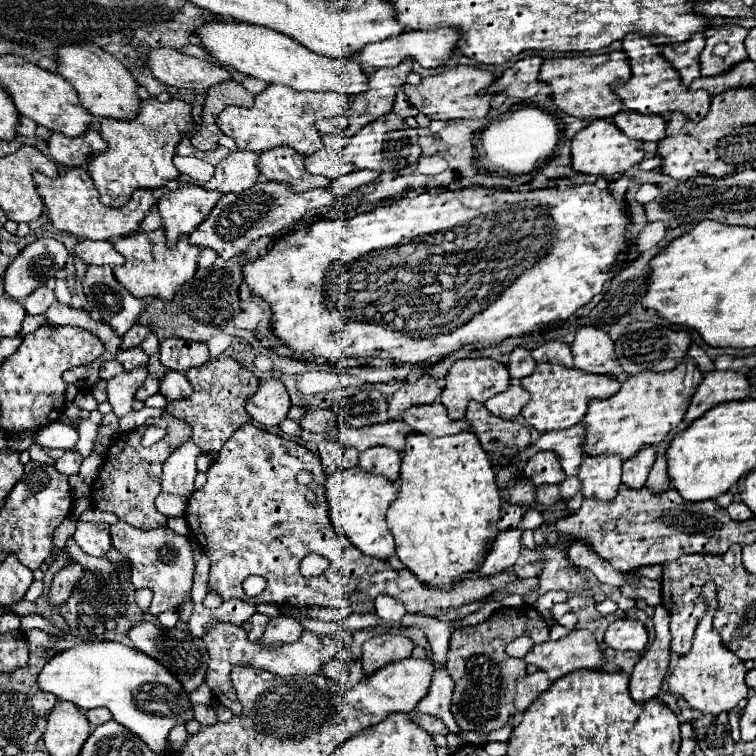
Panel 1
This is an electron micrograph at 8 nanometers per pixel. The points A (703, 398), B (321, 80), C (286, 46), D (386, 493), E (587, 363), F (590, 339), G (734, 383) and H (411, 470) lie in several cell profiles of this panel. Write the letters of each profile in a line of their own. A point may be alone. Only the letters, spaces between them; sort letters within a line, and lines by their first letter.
A G
B C
D
E F
H

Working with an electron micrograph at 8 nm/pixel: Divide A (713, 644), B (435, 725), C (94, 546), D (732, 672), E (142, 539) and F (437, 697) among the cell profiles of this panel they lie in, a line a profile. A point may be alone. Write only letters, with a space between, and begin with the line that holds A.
A D
B
C
E
F

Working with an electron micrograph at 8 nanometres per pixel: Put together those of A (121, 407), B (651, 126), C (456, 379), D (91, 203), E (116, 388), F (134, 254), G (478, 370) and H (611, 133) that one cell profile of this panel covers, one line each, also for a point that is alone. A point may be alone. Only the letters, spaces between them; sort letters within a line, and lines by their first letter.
A E
B
C G
D
F
H

